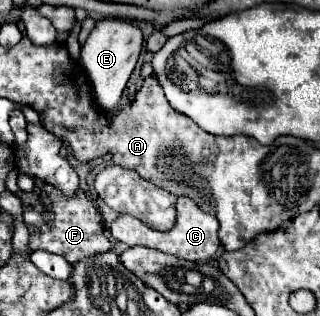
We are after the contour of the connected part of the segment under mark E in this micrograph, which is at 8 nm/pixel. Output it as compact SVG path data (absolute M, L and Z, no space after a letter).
M104 18L104 20L96 22L90 36L82 44L80 62L82 62L86 74L88 74L88 78L92 82L96 104L104 112L108 112L108 114L116 112L116 108L120 104L120 96L122 96L122 92L126 88L126 82L128 82L136 62L138 62L142 42L144 42L142 32L132 22L118 20L118 18Z

